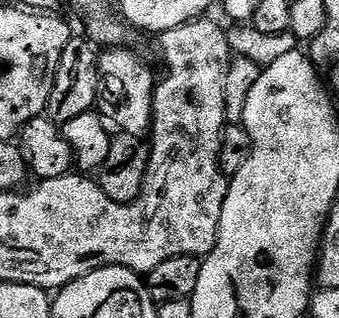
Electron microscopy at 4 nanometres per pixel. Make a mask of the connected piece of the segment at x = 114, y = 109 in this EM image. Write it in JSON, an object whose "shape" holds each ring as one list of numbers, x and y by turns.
{"shape":[[125,46,112,47,103,50,98,56,98,89,97,106,103,119,109,121,123,135,137,135,146,137,151,134,154,126,154,84,156,75,150,72,150,67,134,51,126,51]]}

